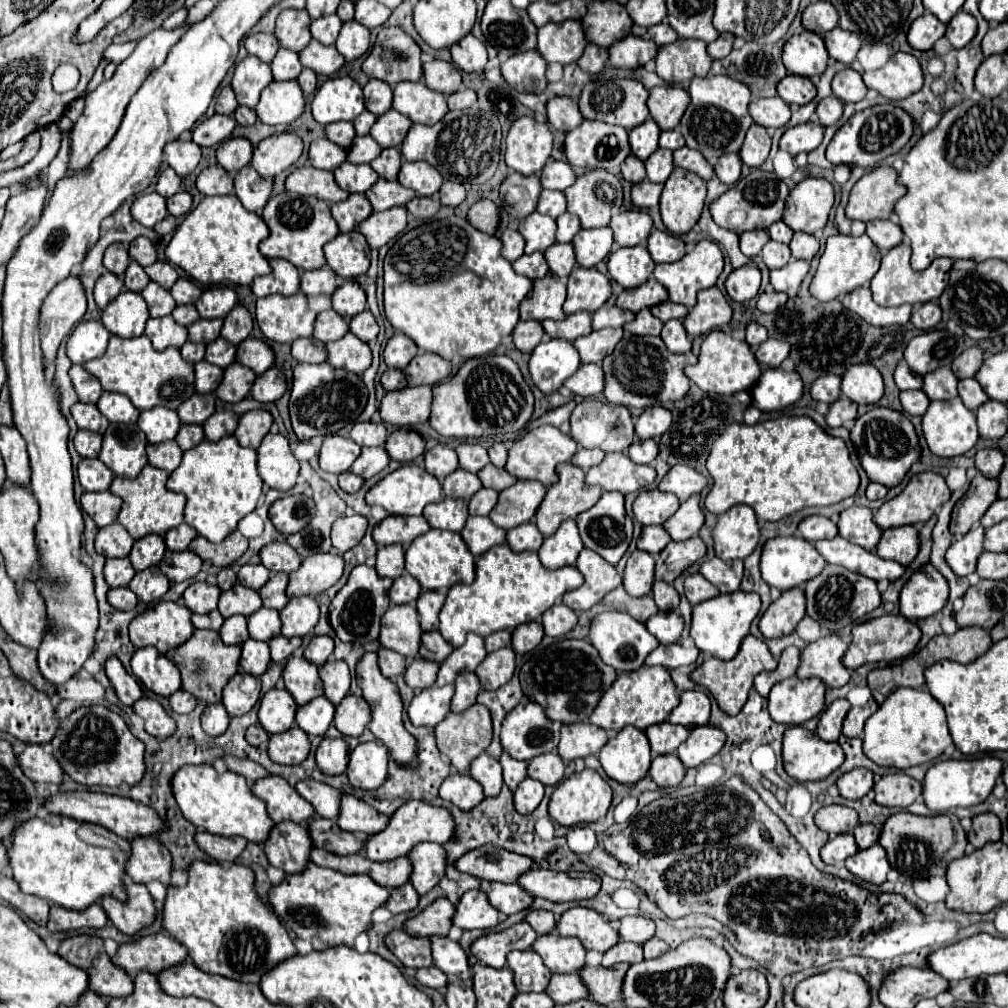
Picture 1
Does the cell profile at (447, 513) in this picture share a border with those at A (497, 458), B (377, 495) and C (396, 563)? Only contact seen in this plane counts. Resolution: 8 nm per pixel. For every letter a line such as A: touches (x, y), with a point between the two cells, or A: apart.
A: apart
B: touches (430, 504)
C: apart

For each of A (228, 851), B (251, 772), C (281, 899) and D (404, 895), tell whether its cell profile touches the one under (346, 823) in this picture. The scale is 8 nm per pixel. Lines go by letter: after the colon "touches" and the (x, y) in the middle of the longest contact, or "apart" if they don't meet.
A: apart
B: apart
C: apart
D: apart

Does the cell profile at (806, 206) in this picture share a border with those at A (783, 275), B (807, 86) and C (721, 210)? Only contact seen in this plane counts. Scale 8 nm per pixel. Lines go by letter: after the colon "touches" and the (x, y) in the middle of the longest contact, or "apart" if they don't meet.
A: apart
B: apart
C: touches (784, 204)

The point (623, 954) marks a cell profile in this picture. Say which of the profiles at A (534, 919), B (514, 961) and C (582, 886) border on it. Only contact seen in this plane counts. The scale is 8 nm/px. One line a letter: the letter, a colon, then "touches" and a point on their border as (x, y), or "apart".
A: apart
B: apart
C: apart

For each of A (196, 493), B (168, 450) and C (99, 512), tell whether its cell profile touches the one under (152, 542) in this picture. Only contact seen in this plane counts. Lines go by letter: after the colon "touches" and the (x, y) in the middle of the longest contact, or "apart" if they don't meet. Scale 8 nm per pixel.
A: apart
B: apart
C: apart

